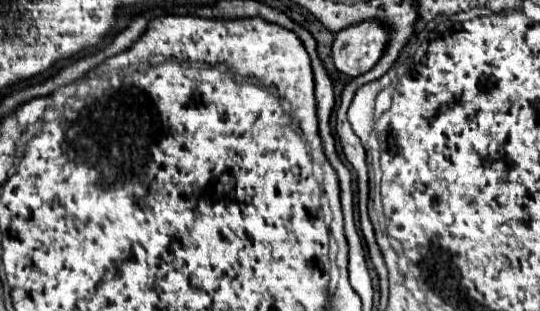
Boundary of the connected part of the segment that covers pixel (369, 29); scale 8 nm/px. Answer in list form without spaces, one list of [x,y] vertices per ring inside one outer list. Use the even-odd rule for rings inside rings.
[[[377,21],[351,25],[337,33],[333,43],[333,61],[339,71],[357,77],[371,69],[385,49],[385,29]]]

